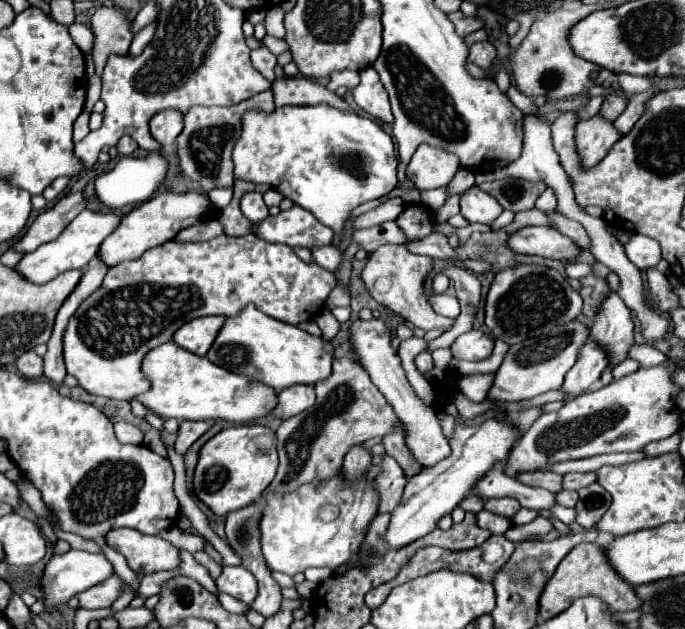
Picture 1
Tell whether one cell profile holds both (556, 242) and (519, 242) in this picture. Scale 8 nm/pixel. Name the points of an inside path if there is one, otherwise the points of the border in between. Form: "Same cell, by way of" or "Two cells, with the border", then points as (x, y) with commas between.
Same cell, by way of (534, 244)

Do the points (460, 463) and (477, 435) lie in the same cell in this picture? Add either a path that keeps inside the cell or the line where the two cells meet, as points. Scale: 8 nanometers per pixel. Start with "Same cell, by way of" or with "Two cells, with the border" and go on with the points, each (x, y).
Same cell, by way of (474, 452)

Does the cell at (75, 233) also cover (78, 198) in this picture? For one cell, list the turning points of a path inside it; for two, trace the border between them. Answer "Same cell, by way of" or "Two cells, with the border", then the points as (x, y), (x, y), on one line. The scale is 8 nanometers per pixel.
Two cells, with the border (24, 254), (35, 251), (41, 245), (54, 241), (73, 222), (73, 219), (86, 209)

